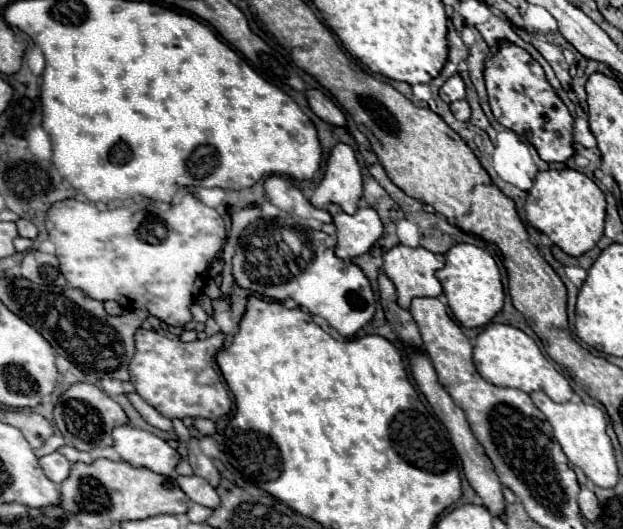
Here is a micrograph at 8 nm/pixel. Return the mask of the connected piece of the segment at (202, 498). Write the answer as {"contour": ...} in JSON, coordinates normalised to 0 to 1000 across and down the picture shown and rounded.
{"contour":[[[283,900],[286,919],[295,926],[295,934],[302,934],[302,941],[308,949],[318,949],[324,957],[334,960],[350,960],[353,957],[353,941],[347,934],[347,926],[321,900]]]}

